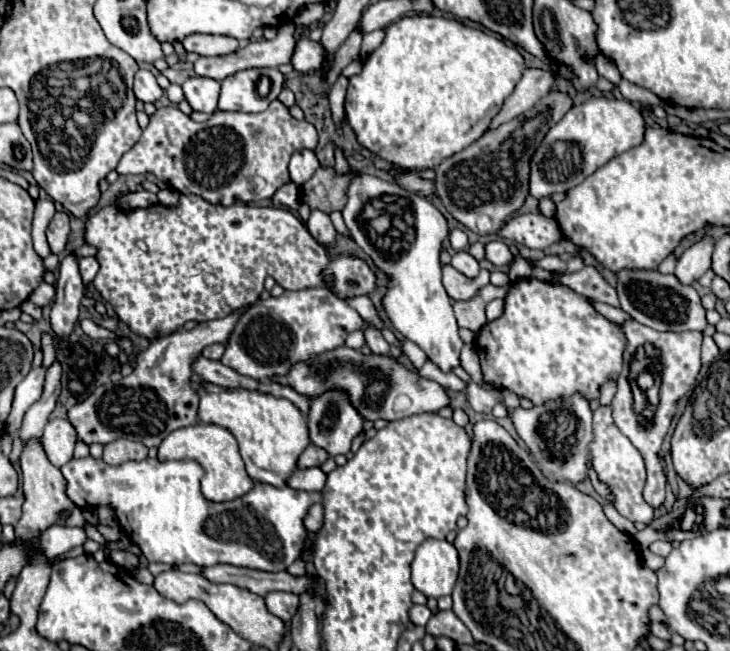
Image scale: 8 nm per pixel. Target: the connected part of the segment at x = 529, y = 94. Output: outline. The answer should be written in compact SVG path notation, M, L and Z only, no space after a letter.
M526 68L520 82L516 84L512 96L504 102L500 114L494 116L494 122L490 128L498 128L500 124L508 122L510 118L516 118L518 114L524 114L538 102L538 98L546 96L554 84L554 76L548 70L540 68Z

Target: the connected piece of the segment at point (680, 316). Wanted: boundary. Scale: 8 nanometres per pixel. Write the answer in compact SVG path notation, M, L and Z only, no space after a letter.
M622 270L616 274L618 284L618 298L622 310L632 316L636 322L662 330L662 332L684 332L684 330L698 330L704 332L708 326L706 310L700 304L700 296L692 286L682 286L674 274L660 274L658 270L644 270L644 272L630 272Z

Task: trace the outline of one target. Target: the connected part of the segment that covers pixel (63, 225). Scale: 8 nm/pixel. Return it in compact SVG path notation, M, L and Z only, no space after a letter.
M56 212L50 226L48 226L48 244L52 254L60 254L66 248L68 234L70 234L70 222L66 212Z

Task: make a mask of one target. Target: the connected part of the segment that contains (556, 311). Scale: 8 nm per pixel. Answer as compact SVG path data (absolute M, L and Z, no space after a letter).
M520 280L512 284L504 300L504 314L482 326L474 346L486 382L498 390L510 388L518 396L530 398L532 404L542 404L546 398L574 392L586 394L590 400L598 398L600 386L620 372L626 338L622 338L620 326L608 322L568 286Z

